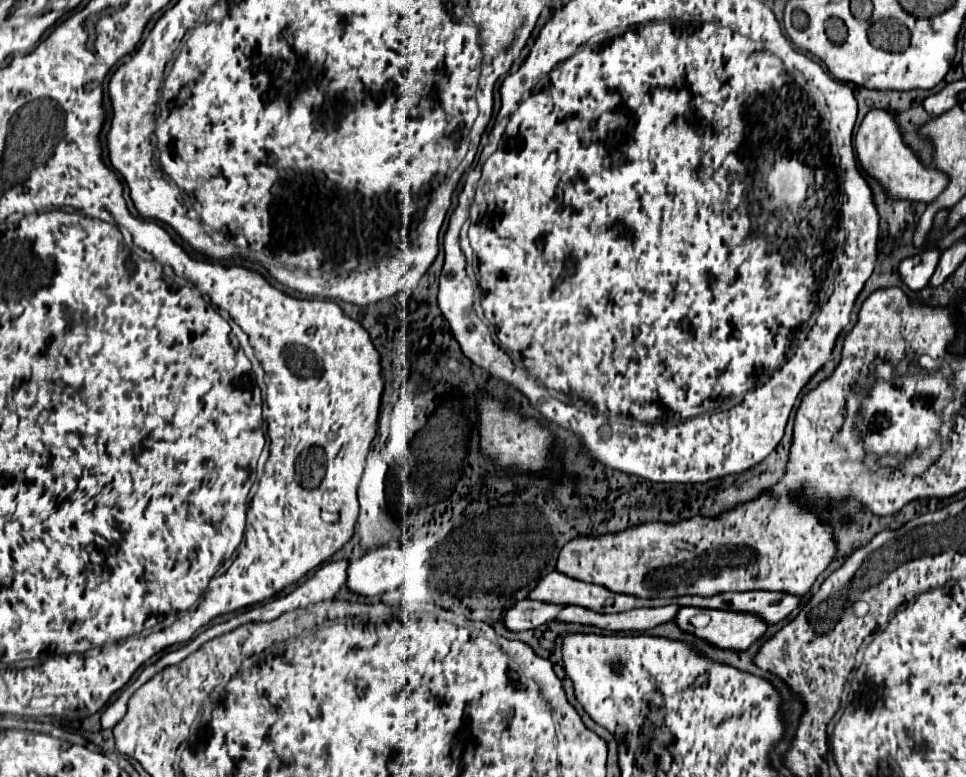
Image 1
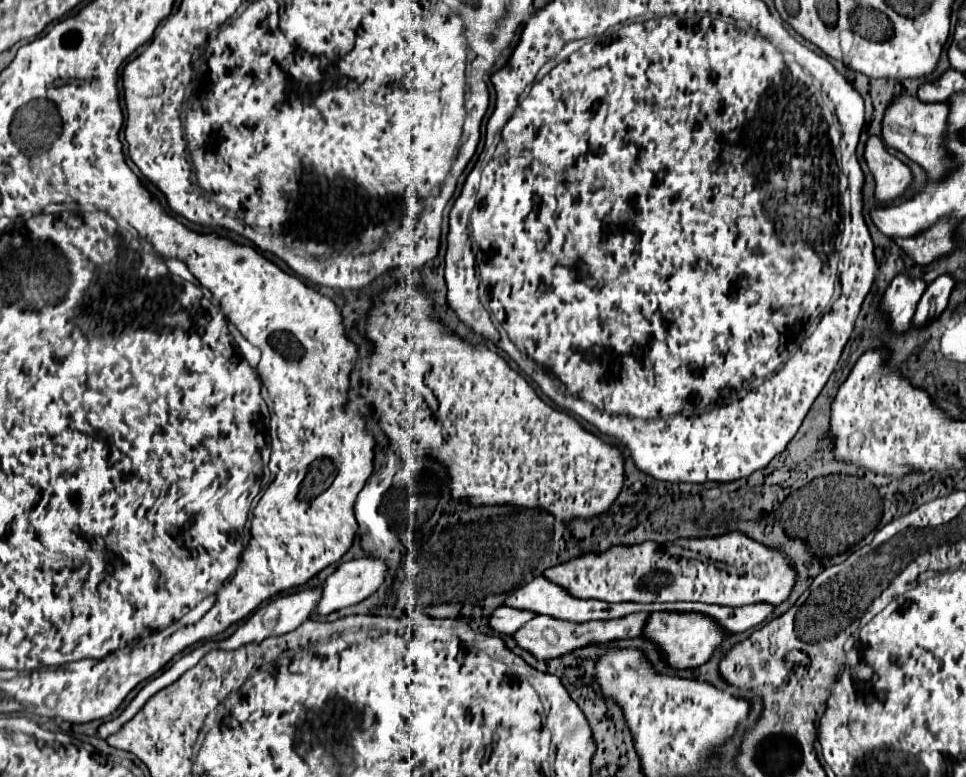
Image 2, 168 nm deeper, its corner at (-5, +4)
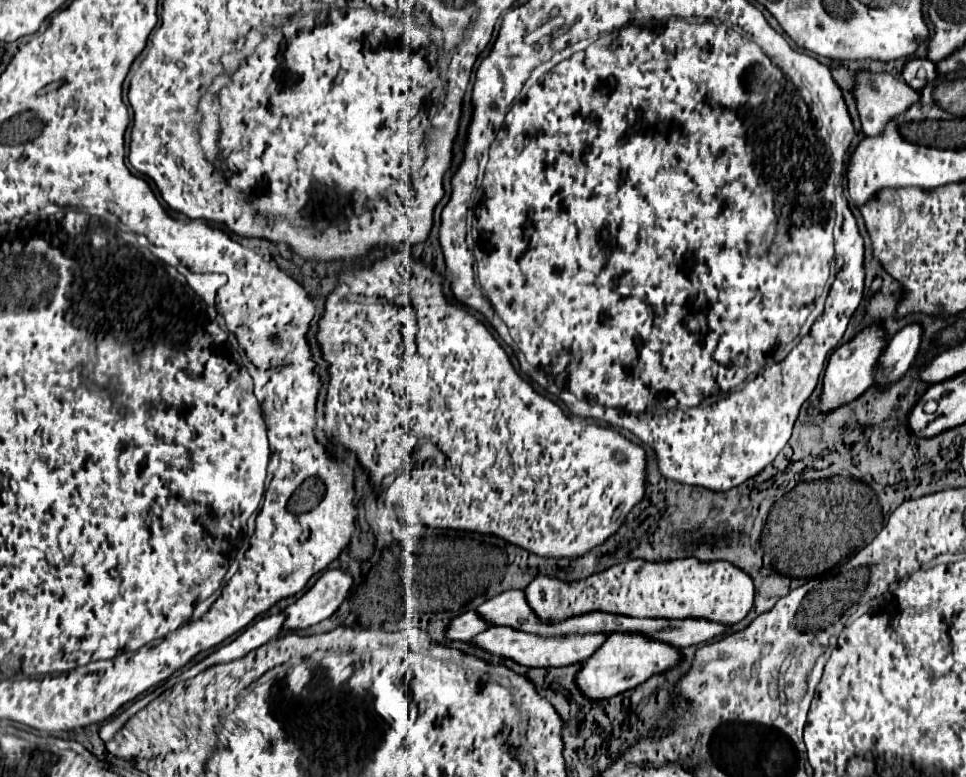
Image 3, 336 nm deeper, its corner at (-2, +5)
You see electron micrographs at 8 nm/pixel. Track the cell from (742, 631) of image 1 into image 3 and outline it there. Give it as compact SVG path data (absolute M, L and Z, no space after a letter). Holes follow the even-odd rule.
M615 632L599 648L599 652L593 654L593 658L583 662L581 676L577 676L577 684L581 684L581 688L585 688L585 694L593 696L595 700L609 698L609 696L621 694L625 690L631 690L631 688L643 684L645 680L649 680L655 674L671 670L681 660L683 660L683 654L673 644L653 640L639 632Z

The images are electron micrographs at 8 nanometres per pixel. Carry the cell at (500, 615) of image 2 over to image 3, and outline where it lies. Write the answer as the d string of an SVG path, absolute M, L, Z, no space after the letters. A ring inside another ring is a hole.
M465 612L451 620L451 624L447 628L447 636L451 640L471 640L477 634L485 632L487 628L493 628L493 624L489 620L485 620L481 614Z

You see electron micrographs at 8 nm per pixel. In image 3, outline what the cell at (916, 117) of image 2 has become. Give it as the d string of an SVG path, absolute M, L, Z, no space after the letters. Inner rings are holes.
M859 72L855 84L855 96L857 96L857 108L859 108L863 132L867 136L879 136L885 130L887 122L907 112L911 106L919 104L921 100L921 94L909 88L903 80L897 80L891 74L869 74L869 72Z

